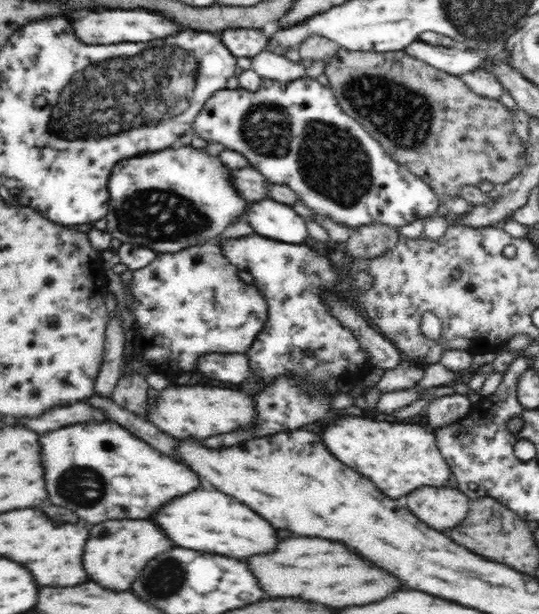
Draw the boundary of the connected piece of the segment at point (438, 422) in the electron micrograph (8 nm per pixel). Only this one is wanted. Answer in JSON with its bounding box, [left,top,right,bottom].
[425,394,472,429]

